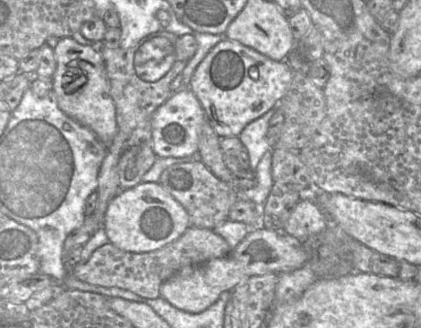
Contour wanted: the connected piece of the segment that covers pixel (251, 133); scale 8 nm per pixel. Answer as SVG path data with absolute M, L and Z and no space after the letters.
M273 108L263 116L250 122L238 136L239 140L247 149L250 169L252 171L255 170L263 155L273 148L267 138L267 129L269 120L275 110L276 108Z

